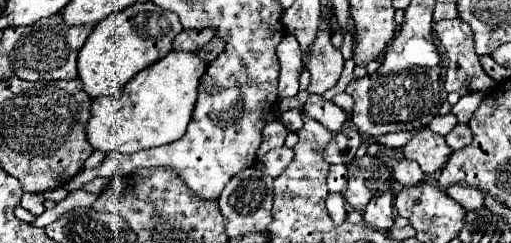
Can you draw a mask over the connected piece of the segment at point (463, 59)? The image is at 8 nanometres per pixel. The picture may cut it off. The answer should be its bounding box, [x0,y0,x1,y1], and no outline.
[435,17,495,95]

